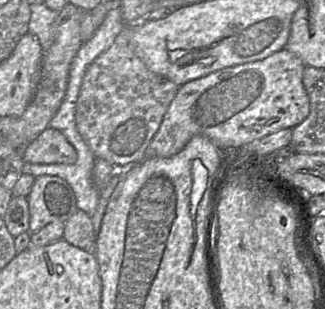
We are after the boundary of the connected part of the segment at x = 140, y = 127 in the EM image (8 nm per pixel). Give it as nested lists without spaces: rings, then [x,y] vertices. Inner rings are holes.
[[[125,25],[113,44],[86,69],[76,105],[79,134],[93,155],[117,168],[145,159],[145,151],[180,86],[150,71],[134,49],[136,25]]]

